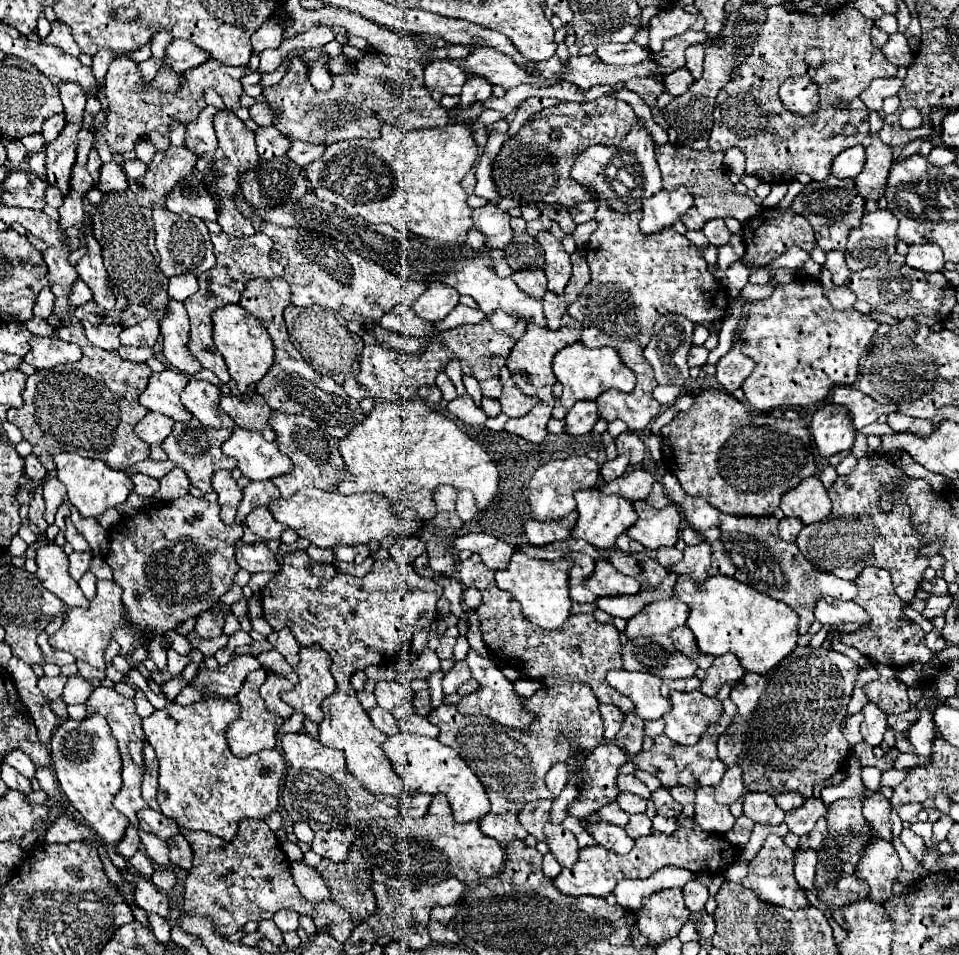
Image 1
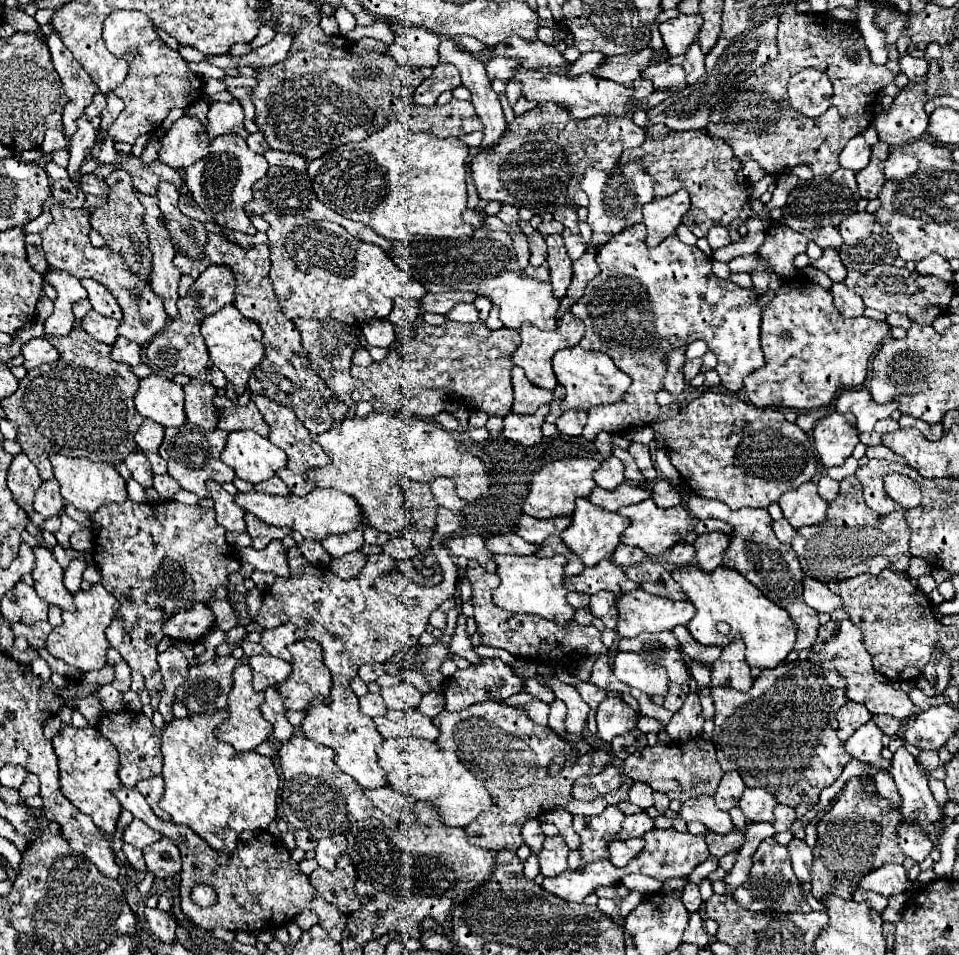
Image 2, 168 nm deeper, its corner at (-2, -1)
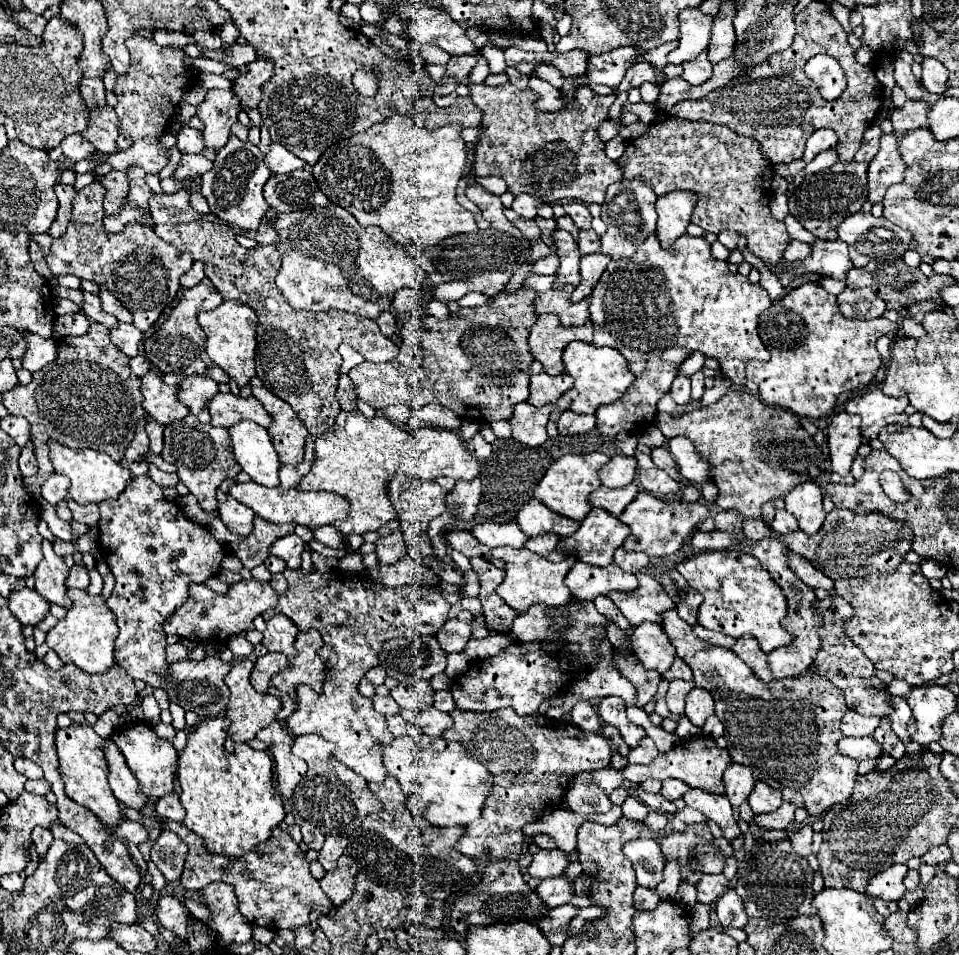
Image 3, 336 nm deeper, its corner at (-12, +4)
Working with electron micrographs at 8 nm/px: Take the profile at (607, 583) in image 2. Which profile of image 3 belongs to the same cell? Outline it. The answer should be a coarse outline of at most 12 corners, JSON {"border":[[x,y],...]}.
{"border":[[578,560],[566,576],[576,600],[636,590],[636,574],[616,562],[600,568]]}

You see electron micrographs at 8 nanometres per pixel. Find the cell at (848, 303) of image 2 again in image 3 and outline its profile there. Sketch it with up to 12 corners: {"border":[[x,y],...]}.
{"border":[[846,288],[838,294],[846,318],[872,320],[886,310],[872,288]]}

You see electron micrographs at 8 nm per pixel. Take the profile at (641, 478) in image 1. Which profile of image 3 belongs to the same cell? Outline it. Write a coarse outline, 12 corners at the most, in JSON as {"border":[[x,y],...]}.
{"border":[[634,482],[618,490],[600,486],[590,504],[620,516],[636,498]]}

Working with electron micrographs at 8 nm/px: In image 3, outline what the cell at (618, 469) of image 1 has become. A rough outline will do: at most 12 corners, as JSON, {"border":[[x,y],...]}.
{"border":[[618,454],[600,470],[608,488],[636,478],[636,458]]}

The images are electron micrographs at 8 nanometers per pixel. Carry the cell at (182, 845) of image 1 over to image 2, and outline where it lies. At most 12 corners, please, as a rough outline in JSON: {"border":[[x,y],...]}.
{"border":[[166,837],[144,847],[148,871],[158,879],[178,875],[178,847]]}

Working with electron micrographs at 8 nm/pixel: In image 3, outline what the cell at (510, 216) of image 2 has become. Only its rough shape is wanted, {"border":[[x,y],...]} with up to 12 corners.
{"border":[[528,194],[516,196],[512,210],[522,218],[536,218],[542,202]]}

